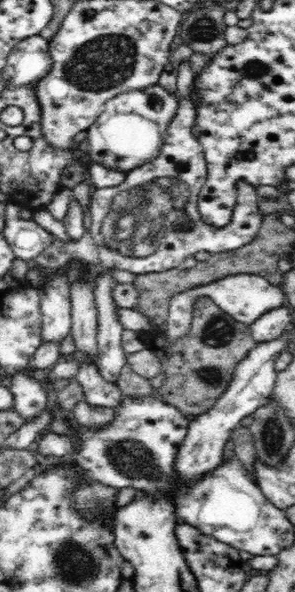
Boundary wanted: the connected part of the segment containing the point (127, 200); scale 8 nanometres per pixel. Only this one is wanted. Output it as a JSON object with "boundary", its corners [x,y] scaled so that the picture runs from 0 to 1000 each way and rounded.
{"boundary":[[[644,103],[603,106],[603,111],[600,154],[610,160],[610,181],[603,181],[603,193],[576,204],[563,225],[539,228],[532,260],[502,275],[437,289],[420,306],[393,316],[312,319],[302,343],[302,356],[312,363],[305,395],[329,417],[336,438],[353,454],[363,453],[366,458],[414,454],[454,459],[454,465],[515,463],[617,451],[634,434],[675,424],[705,424],[736,431],[763,424],[803,422],[868,400],[892,375],[895,361],[875,350],[871,319],[820,302],[800,309],[803,343],[780,377],[759,383],[732,383],[685,373],[664,341],[702,302],[705,284],[688,250],[647,221],[668,196],[668,184],[647,171],[654,137],[664,128],[644,113]]]}

